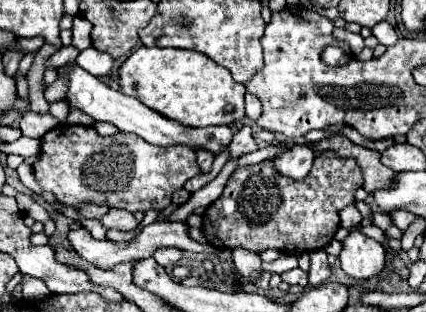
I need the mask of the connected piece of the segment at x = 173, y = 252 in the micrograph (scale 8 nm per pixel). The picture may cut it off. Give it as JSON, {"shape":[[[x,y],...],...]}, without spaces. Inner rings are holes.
{"shape":[[[168,247],[168,249],[158,249],[152,257],[162,265],[162,267],[174,267],[178,265],[178,261],[182,259],[182,253],[180,249],[174,249],[174,247]]]}

